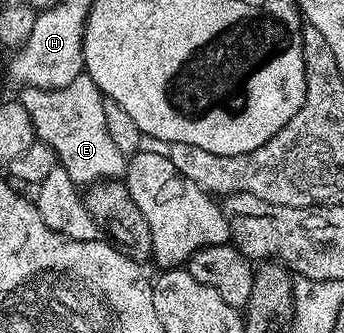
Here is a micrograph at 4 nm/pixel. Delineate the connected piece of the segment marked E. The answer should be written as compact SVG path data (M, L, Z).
M87 75L73 78L69 86L60 88L23 88L18 93L19 103L25 106L29 118L33 122L33 130L38 143L47 144L53 150L58 167L63 168L76 186L90 186L101 180L118 180L127 175L128 157L117 150L113 143L113 137L109 135L109 129L105 127L105 99L103 92Z

